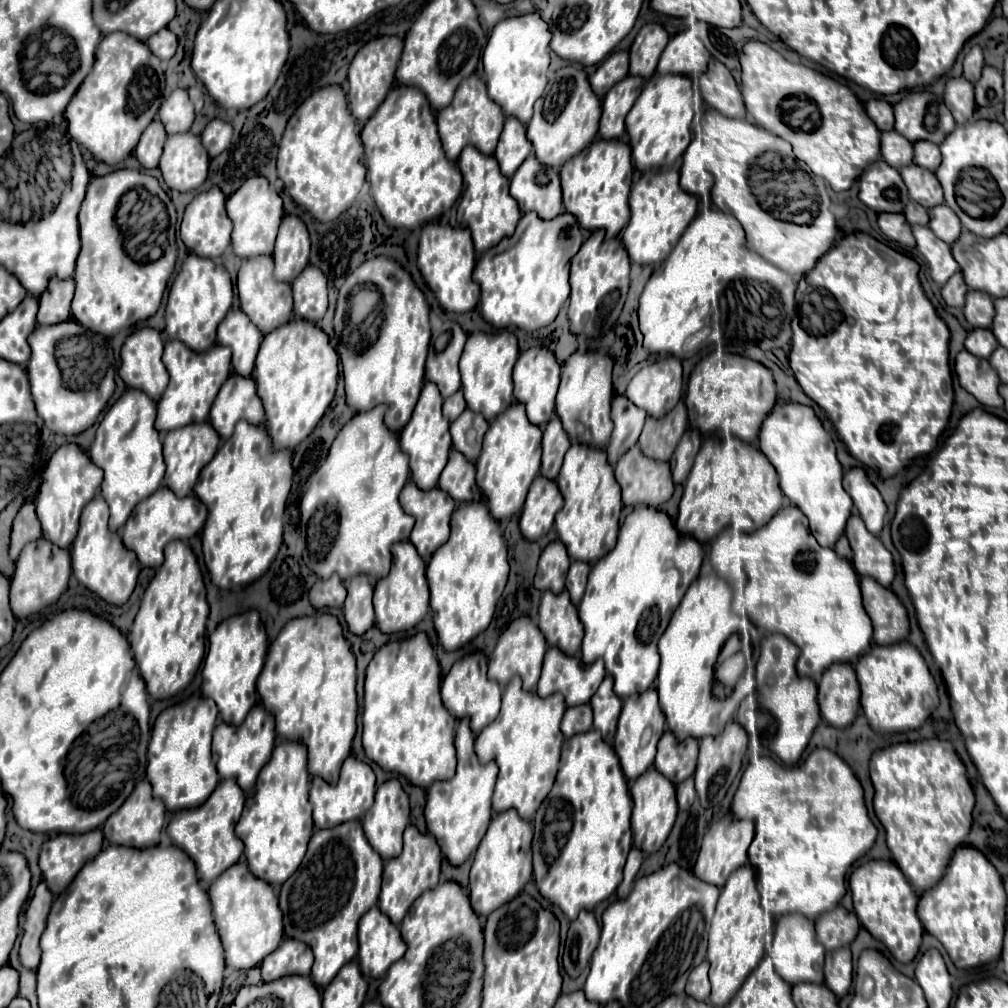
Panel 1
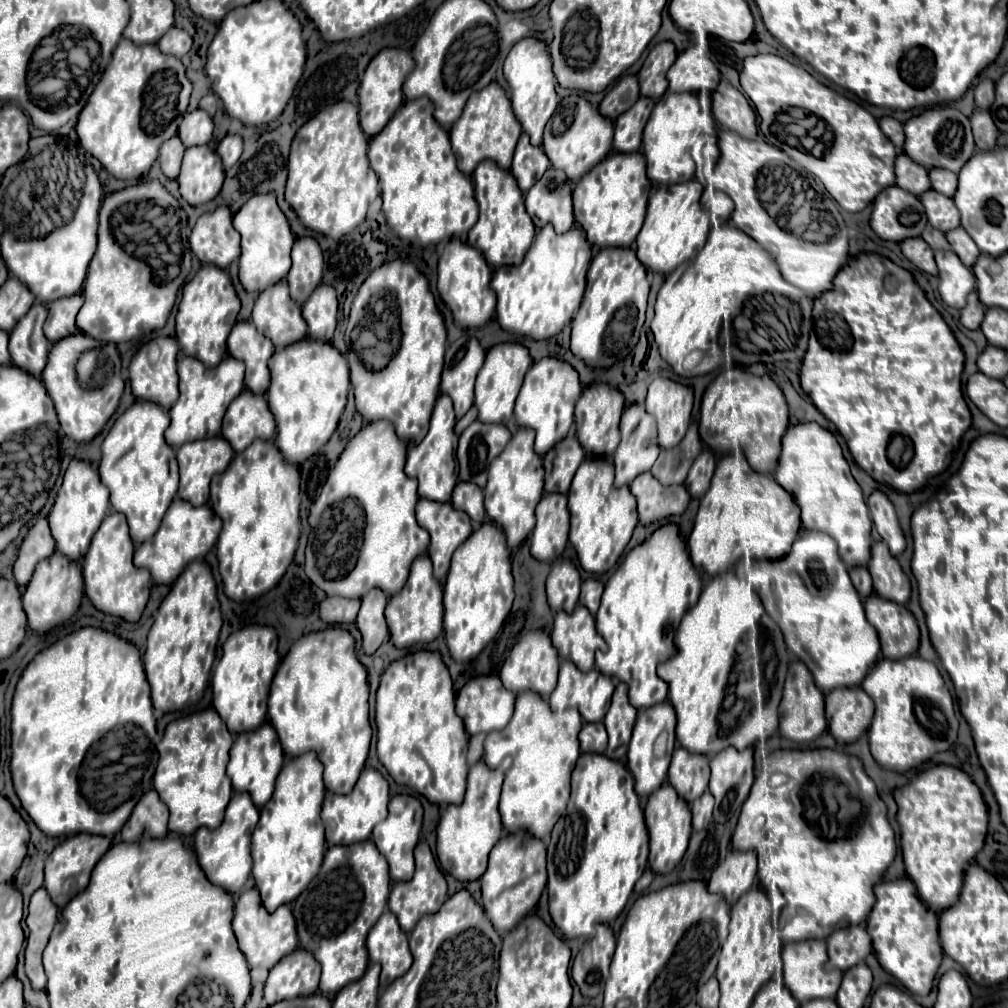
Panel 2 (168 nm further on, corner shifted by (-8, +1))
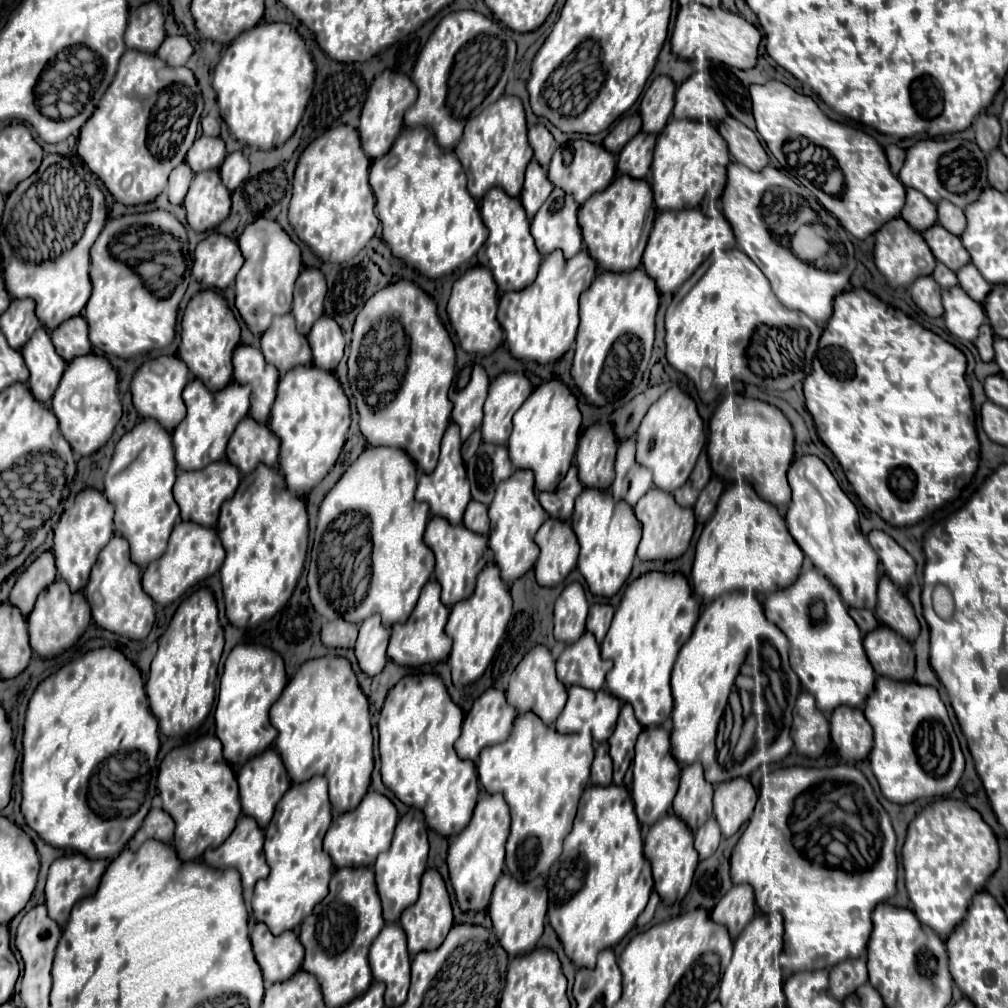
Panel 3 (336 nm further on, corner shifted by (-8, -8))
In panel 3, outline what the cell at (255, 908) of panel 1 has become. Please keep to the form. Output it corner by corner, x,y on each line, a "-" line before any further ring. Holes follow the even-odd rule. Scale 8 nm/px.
258,922
250,938
266,984
284,982
300,970
304,960
304,946
294,932
274,936
268,926

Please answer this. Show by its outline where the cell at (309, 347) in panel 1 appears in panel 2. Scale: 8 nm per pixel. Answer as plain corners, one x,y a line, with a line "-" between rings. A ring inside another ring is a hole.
300,339
274,351
270,371
272,381
264,397
276,417
278,433
274,443
288,463
302,463
330,439
344,411
350,389
346,359
330,343

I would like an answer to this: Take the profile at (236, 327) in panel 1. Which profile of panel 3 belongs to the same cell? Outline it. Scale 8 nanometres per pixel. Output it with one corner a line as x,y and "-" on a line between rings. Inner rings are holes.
238,346
234,350
232,362
234,382
248,384
252,388
250,416
260,424
266,424
276,398
280,374
276,374
276,370
272,370
272,364
266,362
264,354
252,346

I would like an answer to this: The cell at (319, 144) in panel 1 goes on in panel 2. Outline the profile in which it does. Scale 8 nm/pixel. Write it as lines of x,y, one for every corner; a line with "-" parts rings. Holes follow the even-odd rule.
336,101
306,121
290,147
286,199
300,221
328,237
340,237
356,229
370,203
378,197
378,177
368,165
368,137
360,127
358,107
350,101

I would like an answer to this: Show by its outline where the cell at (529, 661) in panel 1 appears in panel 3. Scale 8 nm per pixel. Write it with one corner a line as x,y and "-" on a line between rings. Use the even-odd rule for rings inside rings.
536,646
536,650
530,650
520,664
516,666
516,680
510,680
510,686
506,690
508,704
516,708
518,714
532,712
536,714
546,726
552,726
566,704
566,686
556,676
556,660
550,654
546,646

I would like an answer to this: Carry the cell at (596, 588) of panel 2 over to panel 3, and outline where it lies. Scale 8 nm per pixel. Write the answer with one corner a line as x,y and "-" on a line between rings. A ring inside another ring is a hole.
594,604
594,606
590,606
586,630
592,632
598,642
602,642
606,632
608,632
608,628
610,628
612,616
614,616
614,608
608,606
608,604

